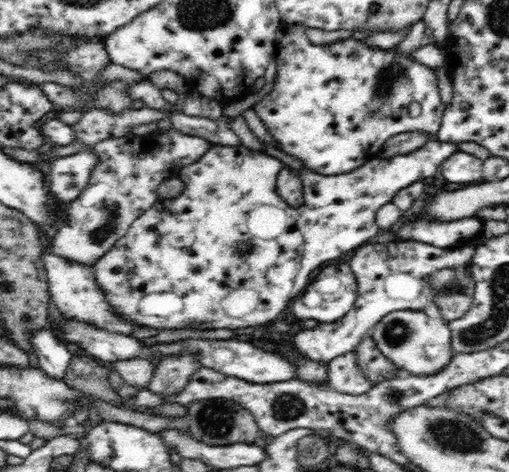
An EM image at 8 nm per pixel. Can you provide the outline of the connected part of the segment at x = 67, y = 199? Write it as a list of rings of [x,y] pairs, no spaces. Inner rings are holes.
[[[92,150],[51,160],[47,173],[48,187],[59,205],[66,207],[73,199],[77,199],[96,165],[97,155]]]

